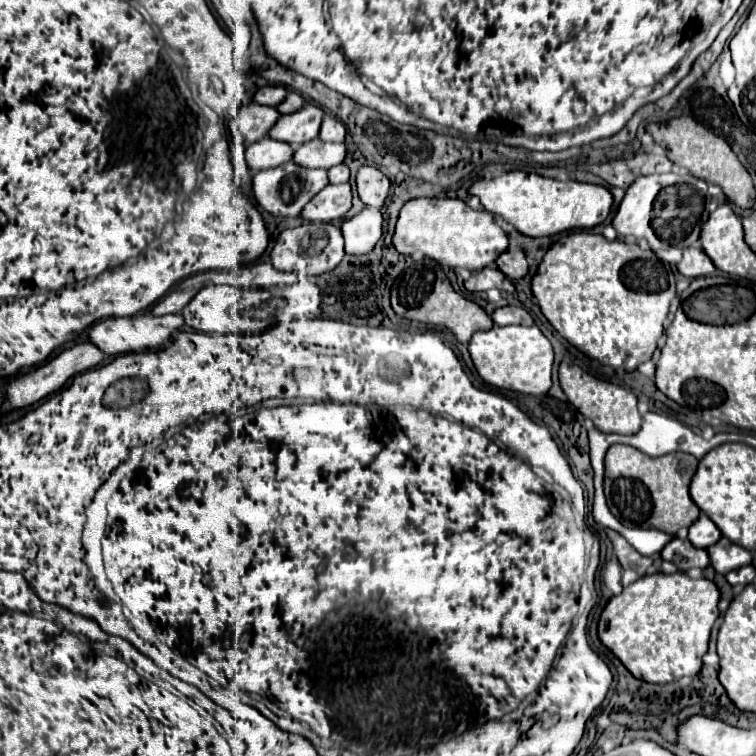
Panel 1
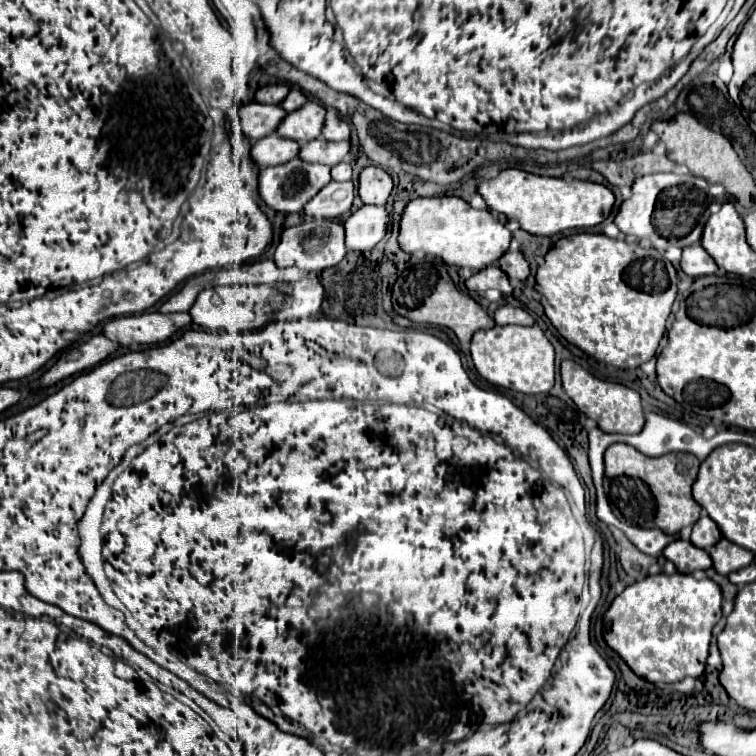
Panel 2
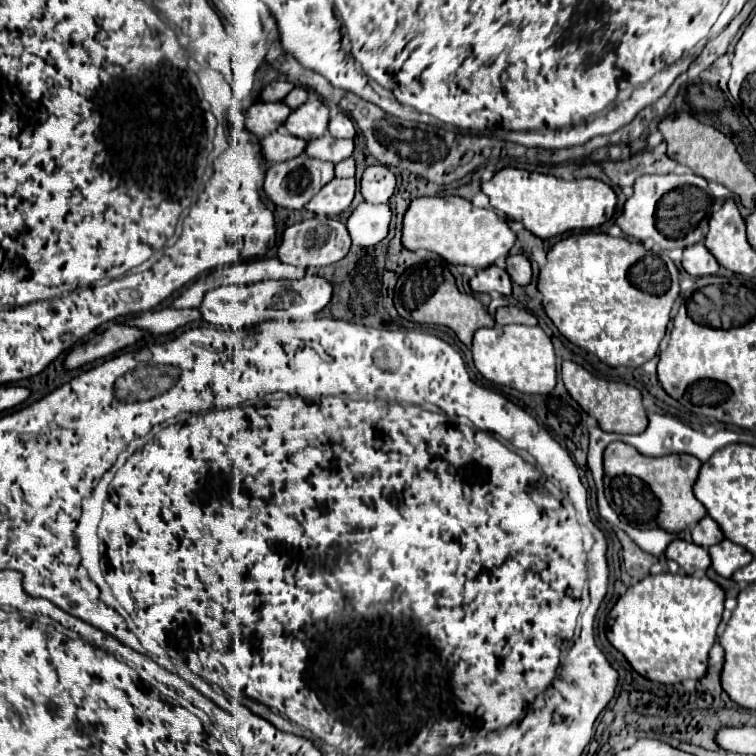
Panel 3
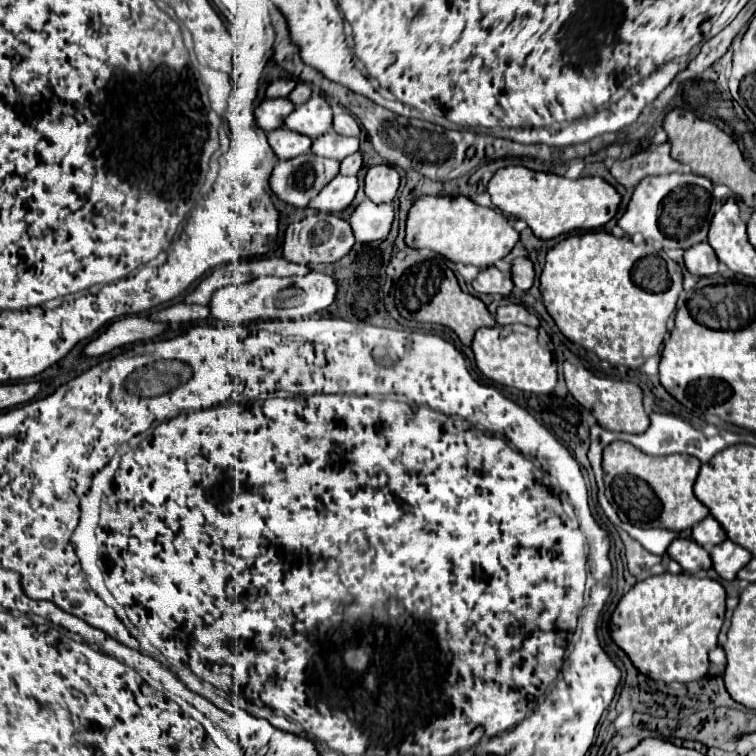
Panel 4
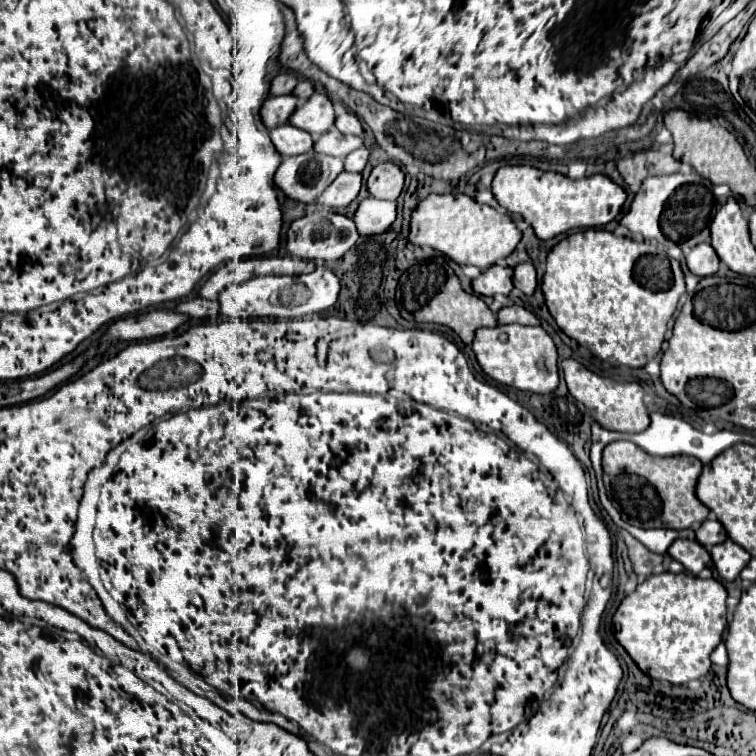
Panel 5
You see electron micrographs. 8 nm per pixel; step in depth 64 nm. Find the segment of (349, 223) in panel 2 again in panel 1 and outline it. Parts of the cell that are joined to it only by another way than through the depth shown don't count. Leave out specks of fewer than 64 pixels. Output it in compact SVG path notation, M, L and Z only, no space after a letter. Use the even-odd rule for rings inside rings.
M364 208L350 220L344 220L342 234L346 242L346 254L368 254L382 238L382 226L384 216L376 208Z

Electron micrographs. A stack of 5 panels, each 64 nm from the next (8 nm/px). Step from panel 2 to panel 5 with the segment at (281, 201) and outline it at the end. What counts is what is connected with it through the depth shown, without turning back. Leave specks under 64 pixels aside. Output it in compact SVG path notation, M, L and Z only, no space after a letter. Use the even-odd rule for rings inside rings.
M314 150L286 158L280 168L276 170L274 182L282 192L298 202L314 202L328 184L344 170L344 164L340 158L322 156L318 158Z

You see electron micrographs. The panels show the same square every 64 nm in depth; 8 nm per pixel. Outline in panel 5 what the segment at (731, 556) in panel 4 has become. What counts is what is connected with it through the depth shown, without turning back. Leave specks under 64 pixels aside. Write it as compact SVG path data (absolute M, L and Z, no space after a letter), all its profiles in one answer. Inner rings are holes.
M726 540L724 544L714 546L710 550L710 554L712 554L714 566L716 566L720 578L724 578L724 580L736 580L738 574L742 572L742 568L750 560L750 554L732 540Z

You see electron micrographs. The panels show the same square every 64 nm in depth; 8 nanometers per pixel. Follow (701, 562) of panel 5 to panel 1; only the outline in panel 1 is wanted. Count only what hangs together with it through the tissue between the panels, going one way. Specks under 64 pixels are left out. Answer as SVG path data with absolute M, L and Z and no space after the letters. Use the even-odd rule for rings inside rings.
M672 538L664 546L662 558L674 562L678 566L678 570L682 570L682 572L688 572L690 568L702 568L704 570L710 564L706 550L694 548L688 540L680 540L680 538Z

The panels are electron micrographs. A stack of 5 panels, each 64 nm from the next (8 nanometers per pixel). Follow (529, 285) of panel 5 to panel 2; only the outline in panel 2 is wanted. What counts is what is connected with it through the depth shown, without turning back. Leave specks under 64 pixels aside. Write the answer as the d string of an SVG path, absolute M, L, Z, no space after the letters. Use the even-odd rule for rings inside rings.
M510 250L500 258L500 268L508 274L508 278L512 280L526 280L530 276L530 266L526 262L526 258L522 256L522 252L518 250Z

